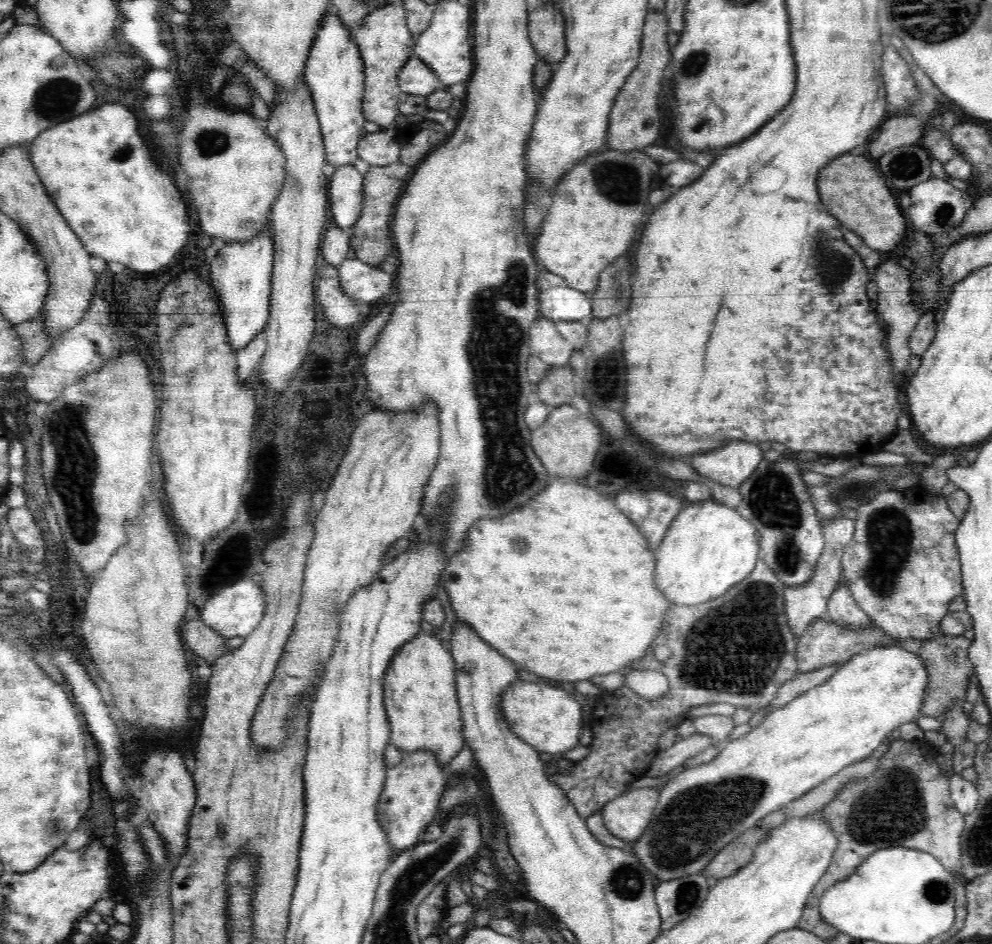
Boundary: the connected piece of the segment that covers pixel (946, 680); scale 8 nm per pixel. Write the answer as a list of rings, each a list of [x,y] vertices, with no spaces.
[[[936,636],[931,639],[906,639],[898,644],[908,652],[919,656],[928,672],[926,696],[919,716],[941,720],[942,714],[952,708],[954,702],[963,702],[970,676],[975,673],[969,657],[970,639],[962,636]]]

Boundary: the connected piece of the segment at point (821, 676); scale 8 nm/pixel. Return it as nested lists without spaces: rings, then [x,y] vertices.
[[[840,662],[836,665],[823,667],[814,671],[806,673],[798,673],[793,679],[787,680],[779,689],[778,694],[770,701],[767,706],[766,714],[786,706],[790,700],[794,700],[796,696],[804,694],[806,690],[810,690],[819,684],[826,682],[839,668],[842,668],[843,663]]]

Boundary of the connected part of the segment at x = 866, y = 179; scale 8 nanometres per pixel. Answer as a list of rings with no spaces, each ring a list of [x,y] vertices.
[[[867,154],[836,156],[820,170],[818,179],[824,212],[834,216],[842,228],[855,232],[872,250],[891,251],[910,235],[902,208]]]

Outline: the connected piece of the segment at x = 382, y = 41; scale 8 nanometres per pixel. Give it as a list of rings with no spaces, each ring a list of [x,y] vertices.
[[[402,3],[388,4],[384,8],[370,12],[352,32],[352,39],[355,40],[364,65],[365,89],[362,105],[364,118],[384,129],[400,114],[401,90],[397,81],[398,73],[414,55],[416,44],[416,38],[407,27],[406,11]]]

